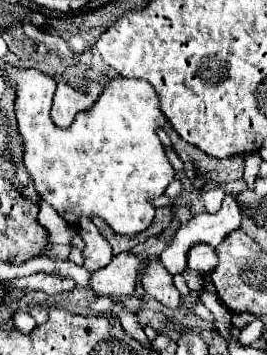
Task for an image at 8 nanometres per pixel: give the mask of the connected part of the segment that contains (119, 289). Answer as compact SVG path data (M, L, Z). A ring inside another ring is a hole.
M119 252L113 260L91 274L91 288L97 296L117 296L119 300L131 298L143 272L145 260L135 252Z

